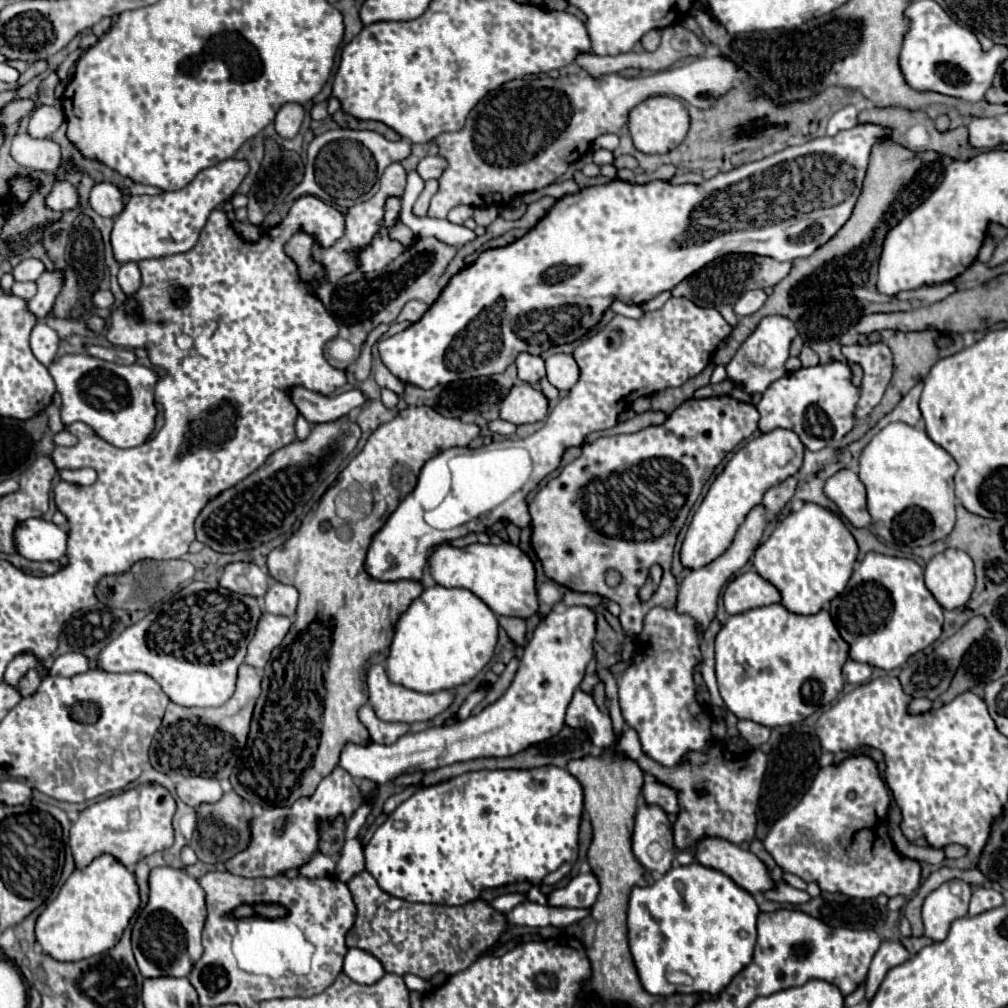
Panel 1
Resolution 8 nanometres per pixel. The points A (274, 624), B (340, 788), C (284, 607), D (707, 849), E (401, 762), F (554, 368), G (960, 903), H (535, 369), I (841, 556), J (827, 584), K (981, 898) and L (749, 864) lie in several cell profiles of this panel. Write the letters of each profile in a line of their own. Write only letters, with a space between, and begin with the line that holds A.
A
B
C
D L
E
F
G
H
I J
K

